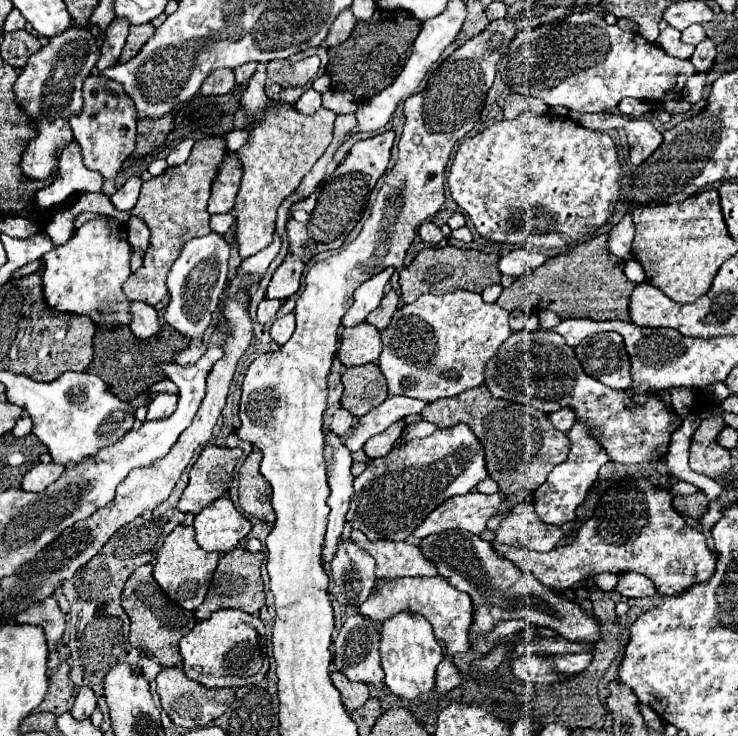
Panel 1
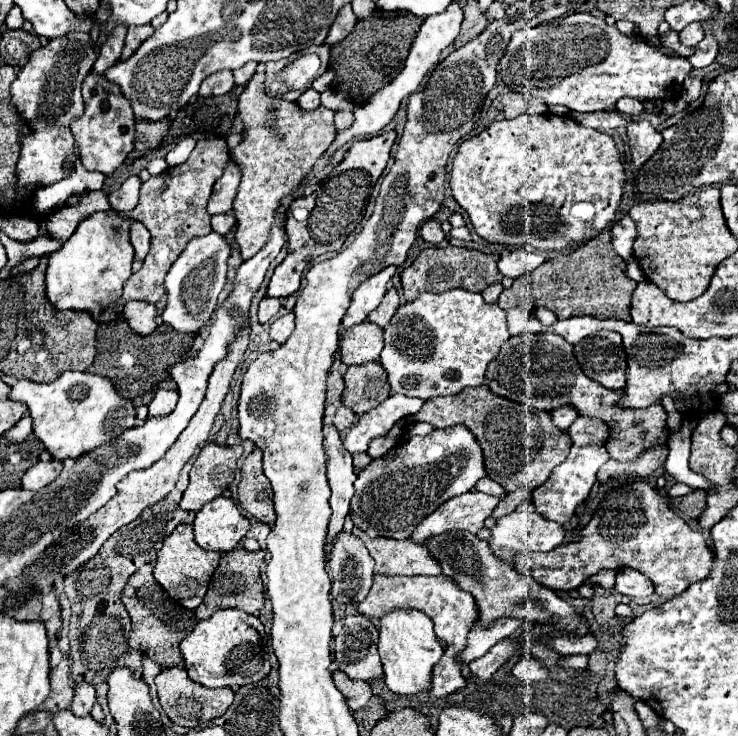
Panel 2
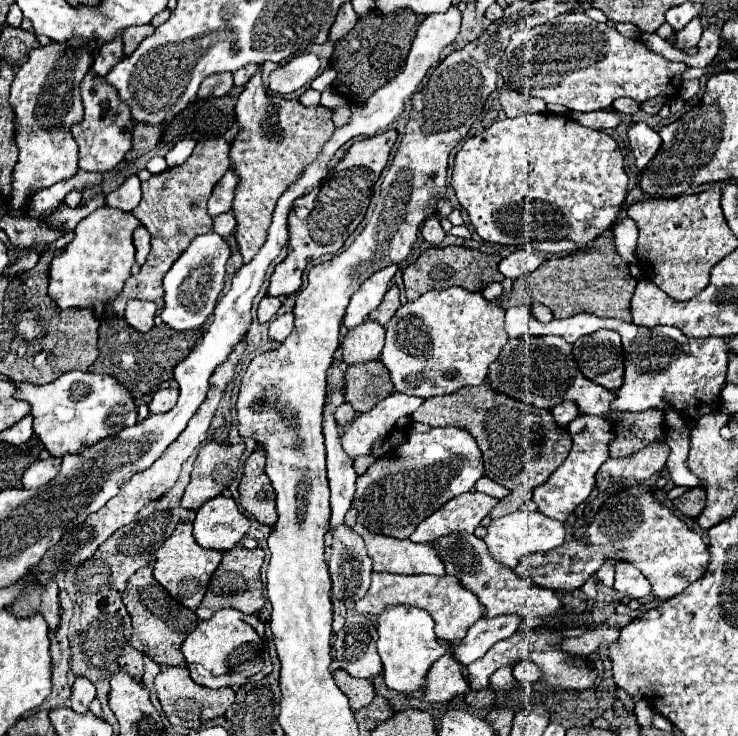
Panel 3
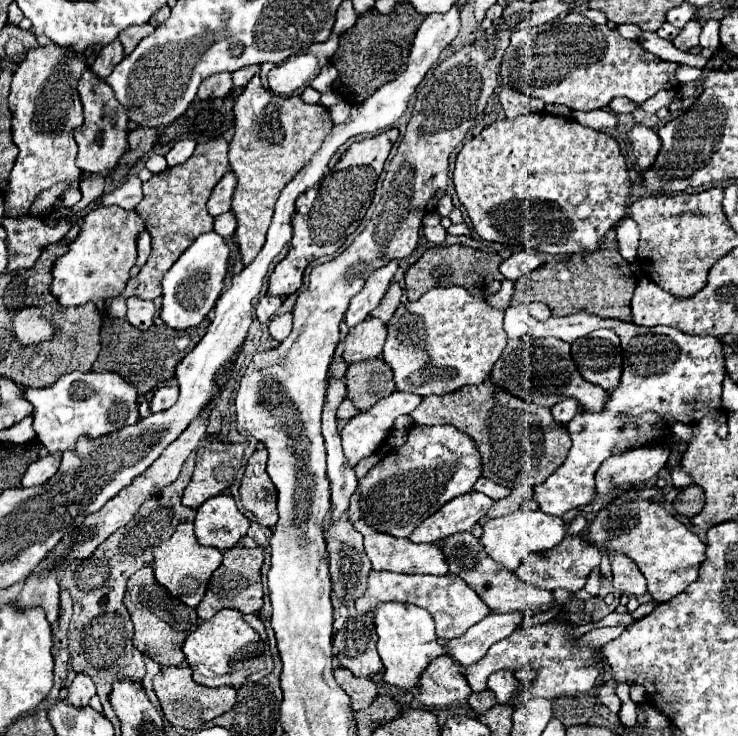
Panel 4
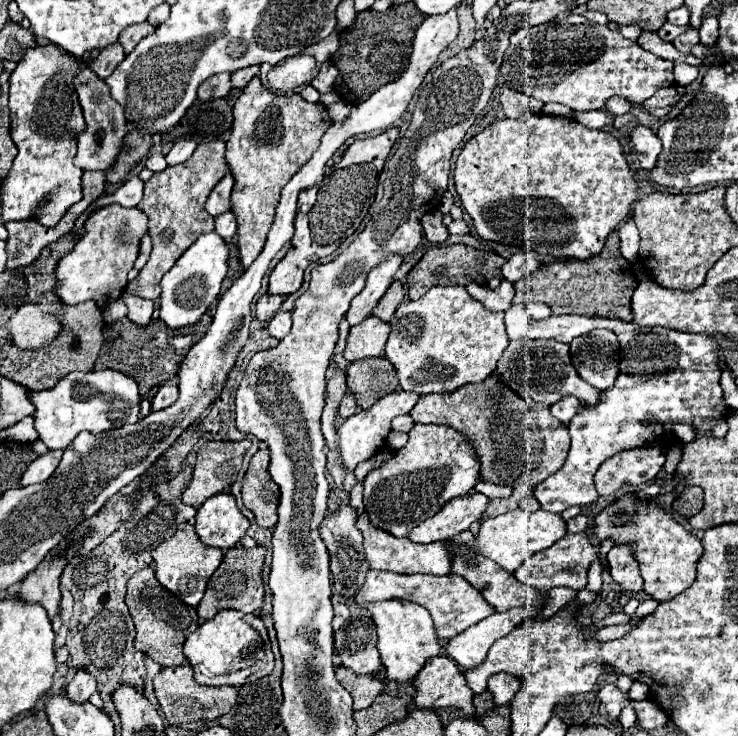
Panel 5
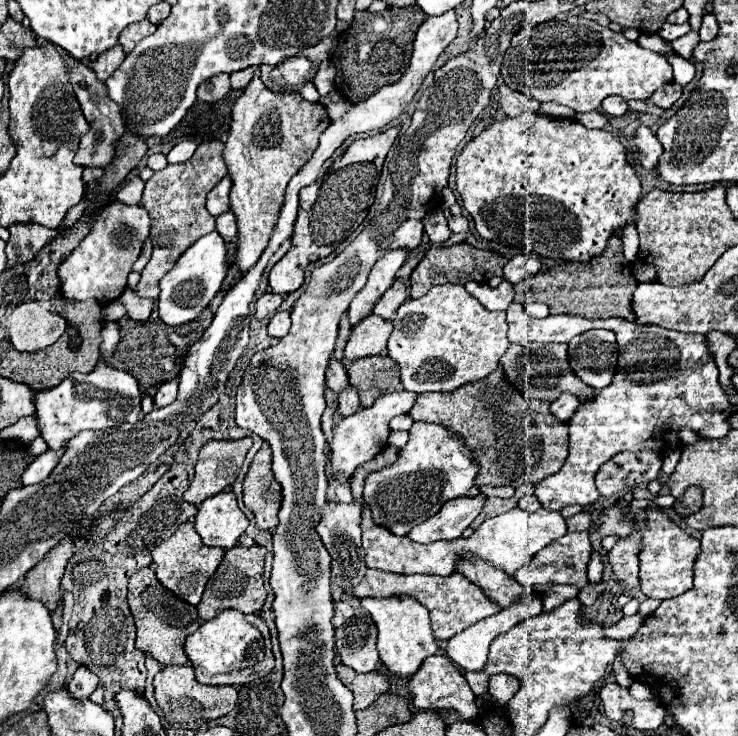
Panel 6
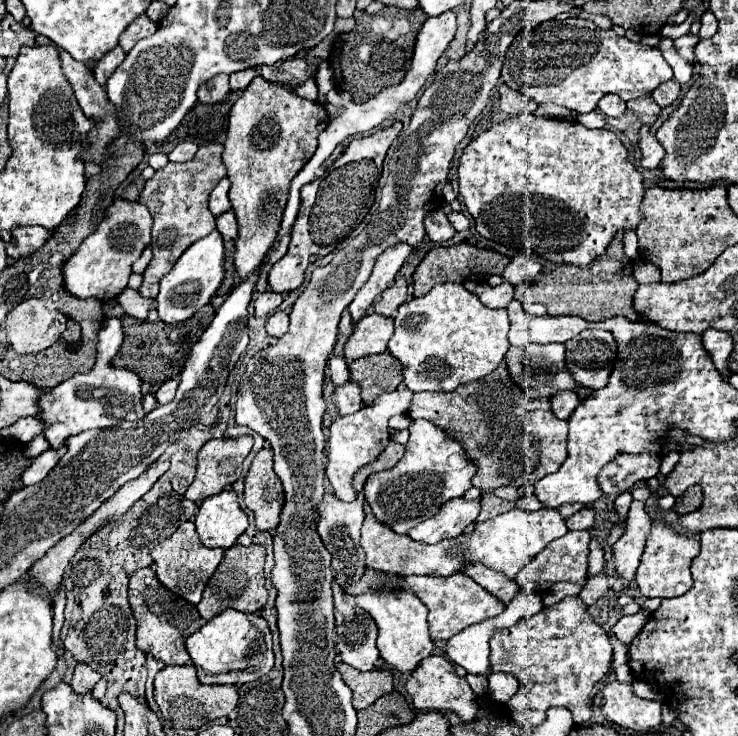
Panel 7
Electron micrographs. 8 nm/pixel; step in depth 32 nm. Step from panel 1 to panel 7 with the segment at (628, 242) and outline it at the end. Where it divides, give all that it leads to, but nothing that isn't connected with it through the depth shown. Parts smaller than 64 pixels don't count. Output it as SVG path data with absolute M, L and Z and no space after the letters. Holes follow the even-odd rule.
M634 230L624 232L624 254L630 260L634 260L636 254L638 254L638 240L636 240L636 232Z

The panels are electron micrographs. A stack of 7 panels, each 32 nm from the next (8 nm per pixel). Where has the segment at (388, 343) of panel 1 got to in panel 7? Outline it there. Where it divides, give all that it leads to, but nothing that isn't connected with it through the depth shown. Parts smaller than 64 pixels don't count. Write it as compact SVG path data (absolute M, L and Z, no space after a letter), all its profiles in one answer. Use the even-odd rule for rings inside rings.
M438 284L426 296L410 298L400 306L400 312L394 316L394 334L388 342L388 352L400 360L404 386L412 392L452 392L460 384L474 382L490 374L504 358L508 344L508 314L506 310L490 310L486 308L472 292L468 292L462 284Z

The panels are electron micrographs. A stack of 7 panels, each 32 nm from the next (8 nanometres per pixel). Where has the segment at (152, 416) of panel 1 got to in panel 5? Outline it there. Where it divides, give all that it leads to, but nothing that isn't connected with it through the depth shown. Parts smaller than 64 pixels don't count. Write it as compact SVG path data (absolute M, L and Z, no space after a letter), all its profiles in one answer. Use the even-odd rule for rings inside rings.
M164 384L158 388L156 396L152 398L152 410L164 410L172 406L178 398L178 386L176 384Z

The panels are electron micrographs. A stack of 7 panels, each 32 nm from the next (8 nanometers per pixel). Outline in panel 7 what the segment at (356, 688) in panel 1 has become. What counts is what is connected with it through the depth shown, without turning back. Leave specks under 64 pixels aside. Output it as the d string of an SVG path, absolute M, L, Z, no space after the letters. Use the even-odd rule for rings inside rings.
M340 662L338 672L342 680L354 692L354 708L362 710L374 704L380 696L392 692L392 672L390 670L372 670L372 672L356 672L352 666Z

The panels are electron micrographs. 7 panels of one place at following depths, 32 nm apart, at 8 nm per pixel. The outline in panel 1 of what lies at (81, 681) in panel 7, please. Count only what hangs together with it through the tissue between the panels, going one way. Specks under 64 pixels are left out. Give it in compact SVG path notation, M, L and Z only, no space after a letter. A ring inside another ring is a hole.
M80 688L78 690L78 696L76 696L76 702L74 702L74 708L72 708L72 718L74 720L84 720L84 718L90 718L92 712L96 708L96 696L90 688Z

